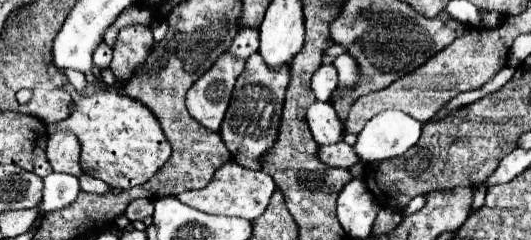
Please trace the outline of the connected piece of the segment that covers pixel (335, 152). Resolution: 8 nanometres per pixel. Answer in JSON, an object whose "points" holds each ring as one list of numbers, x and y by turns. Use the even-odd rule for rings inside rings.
{"points":[[338,141,338,143,332,143,332,145,326,145,326,147,318,147,318,159,330,167,352,167,358,157,354,153,354,149,346,143,346,141]]}

